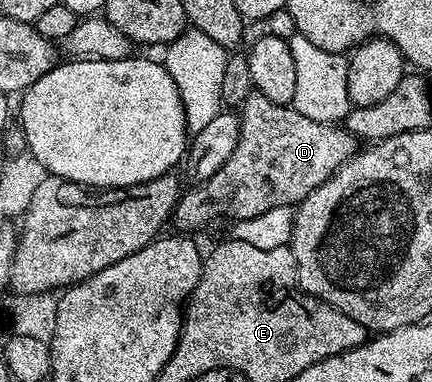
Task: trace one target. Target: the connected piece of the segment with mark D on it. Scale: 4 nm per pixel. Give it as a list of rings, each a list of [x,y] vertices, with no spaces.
[[[249,92],[244,98],[244,107],[238,110],[240,115],[240,135],[234,152],[230,152],[230,160],[205,182],[194,189],[185,189],[176,201],[174,222],[181,226],[181,231],[192,232],[203,222],[212,222],[215,218],[239,220],[262,216],[270,208],[279,206],[295,207],[306,200],[314,188],[318,188],[326,180],[330,180],[358,153],[358,140],[349,130],[341,125],[327,122],[315,122],[302,116],[292,106],[279,106],[274,100],[266,100],[266,96]]]

